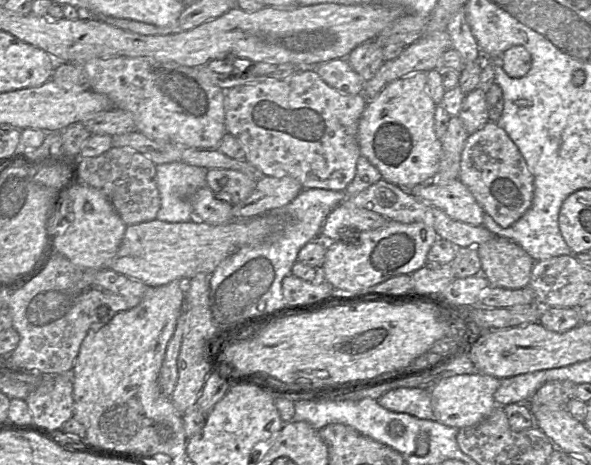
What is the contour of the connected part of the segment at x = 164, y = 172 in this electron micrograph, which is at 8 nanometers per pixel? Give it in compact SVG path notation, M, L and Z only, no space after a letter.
M179 162L158 164L155 167L161 200L156 220L178 223L196 219L192 196L206 186L208 169Z

